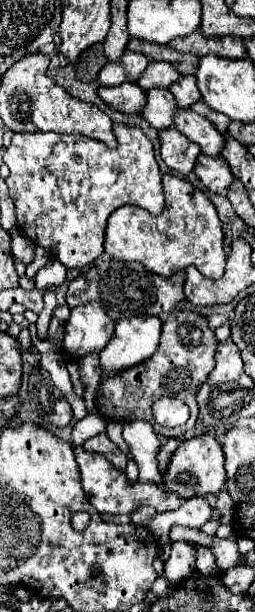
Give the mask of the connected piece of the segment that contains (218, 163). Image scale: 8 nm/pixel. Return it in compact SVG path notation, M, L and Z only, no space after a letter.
M200 154L196 160L196 168L194 168L198 180L214 194L226 194L228 186L232 184L234 176L226 164L226 160L222 158L210 158Z

